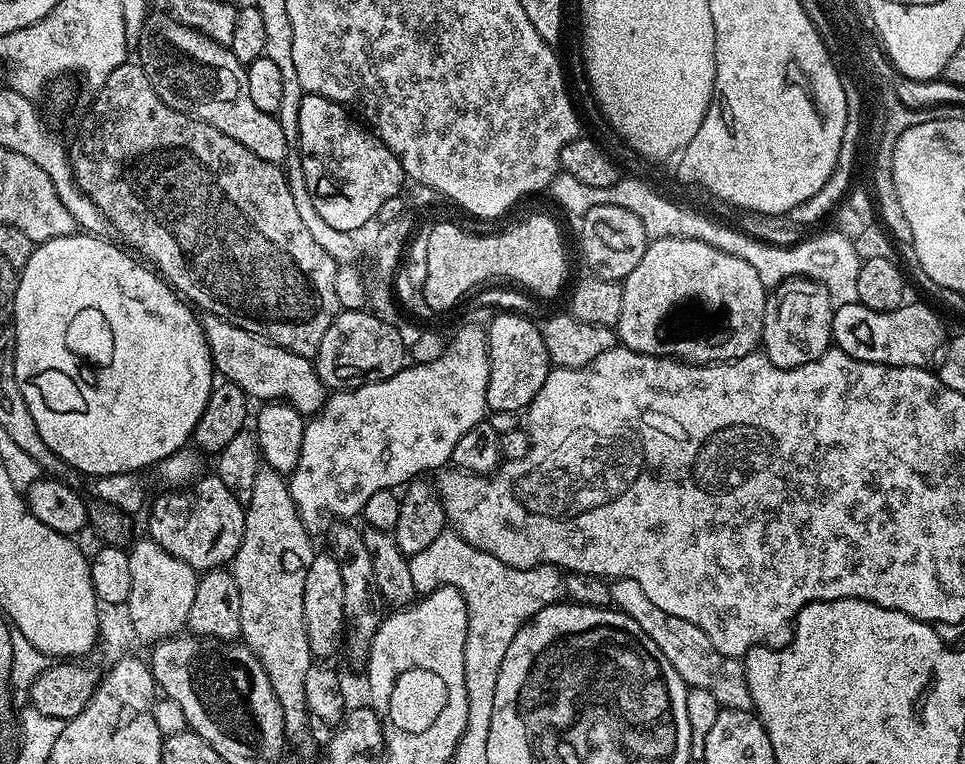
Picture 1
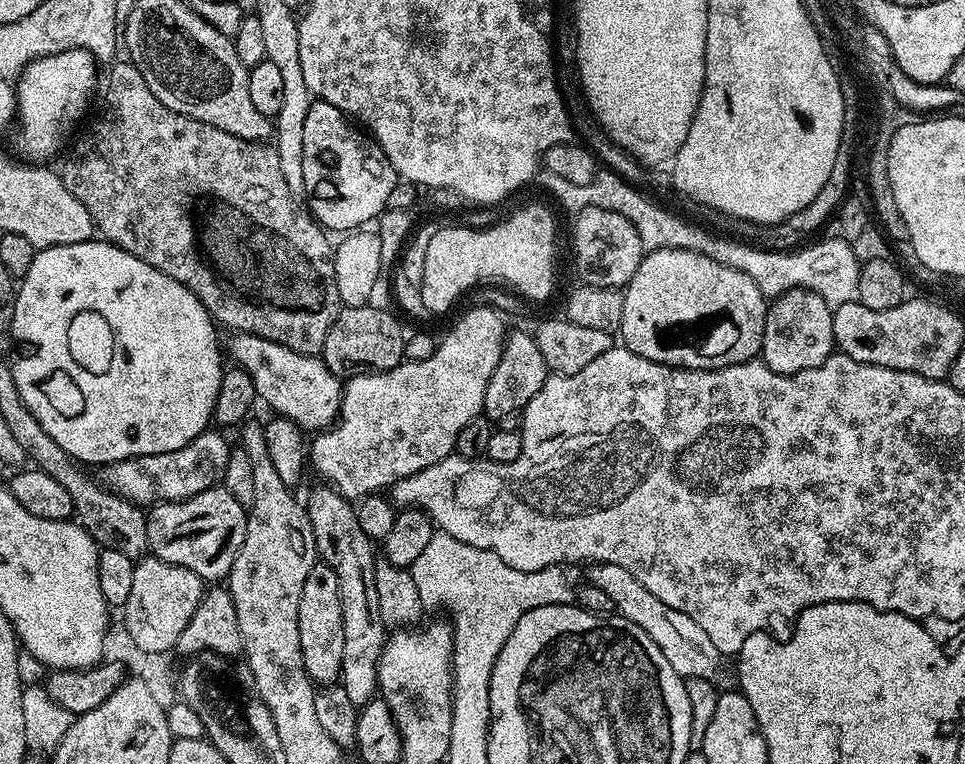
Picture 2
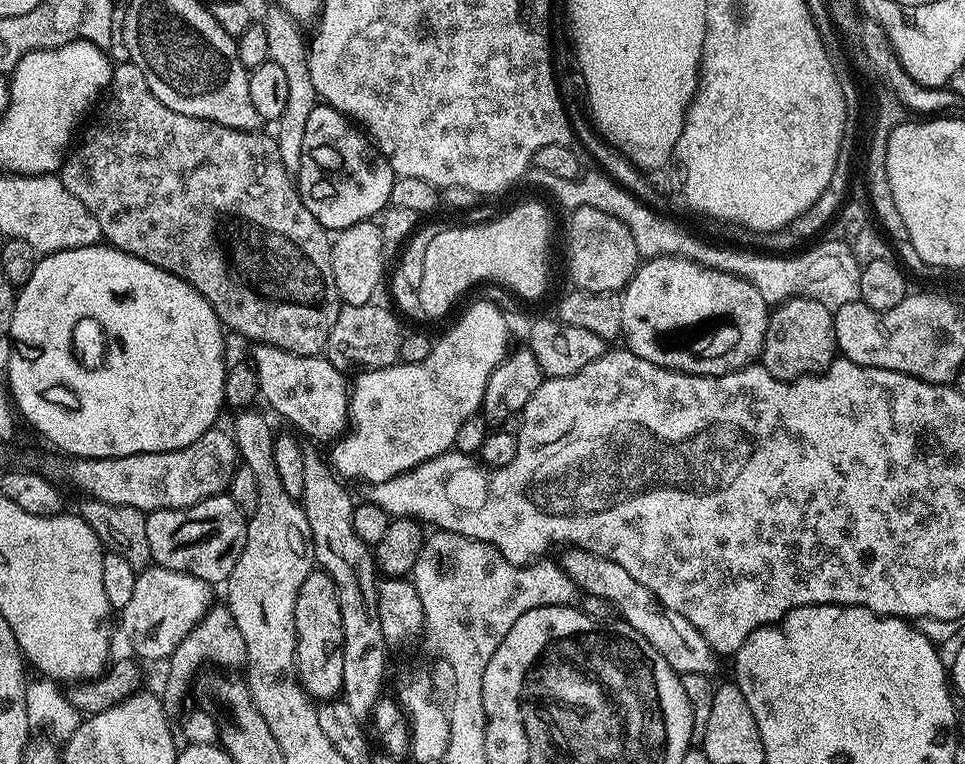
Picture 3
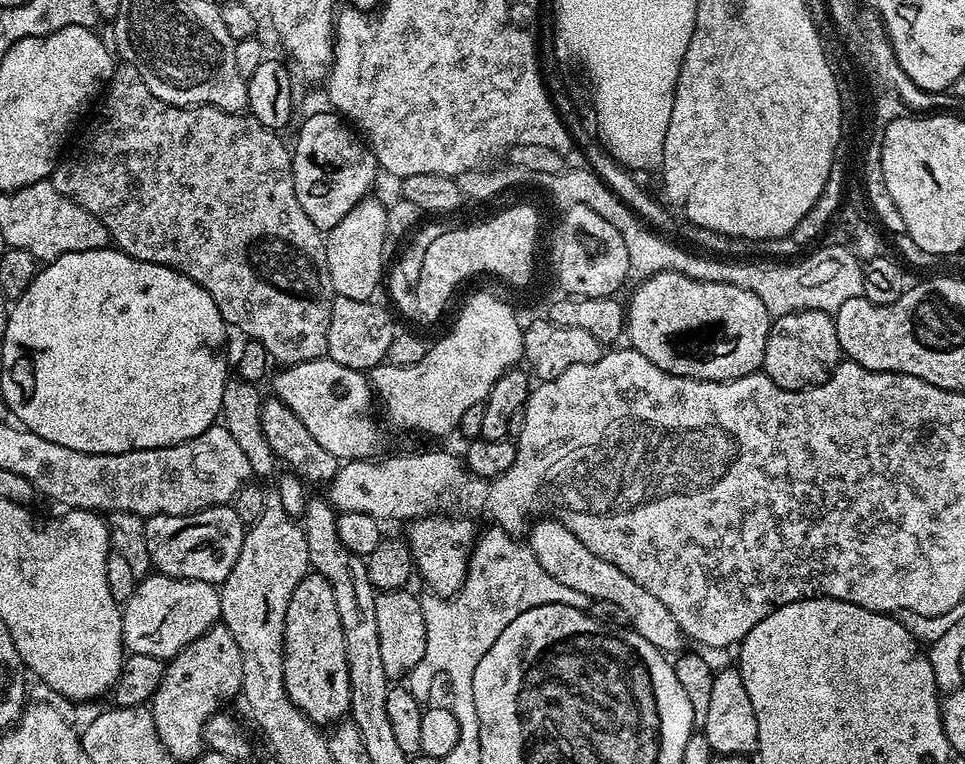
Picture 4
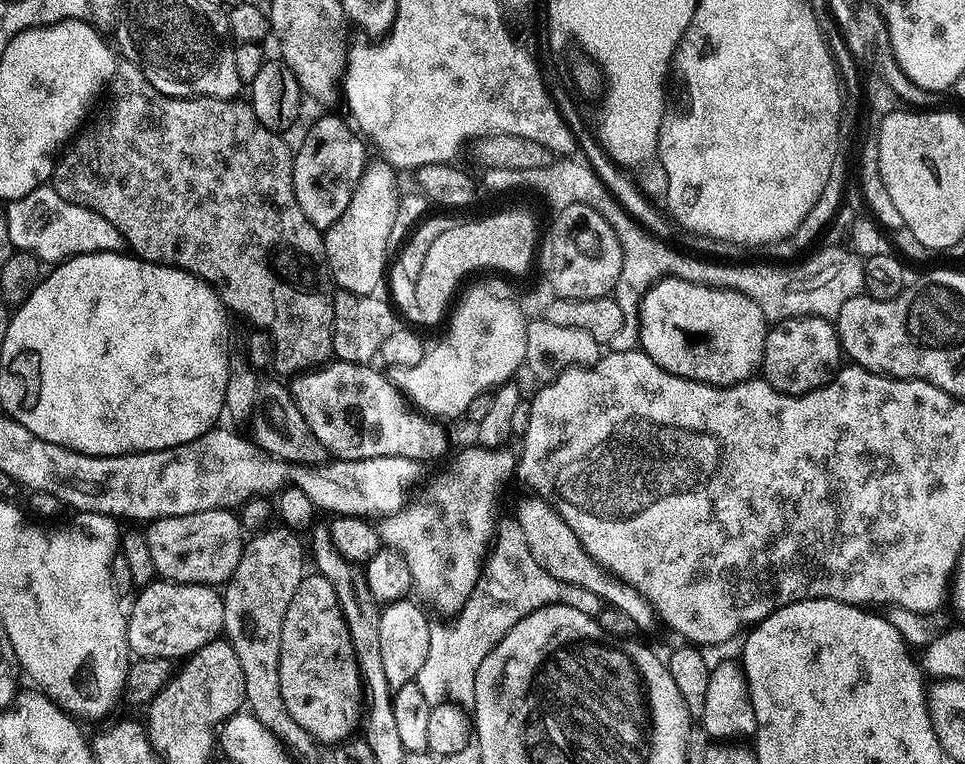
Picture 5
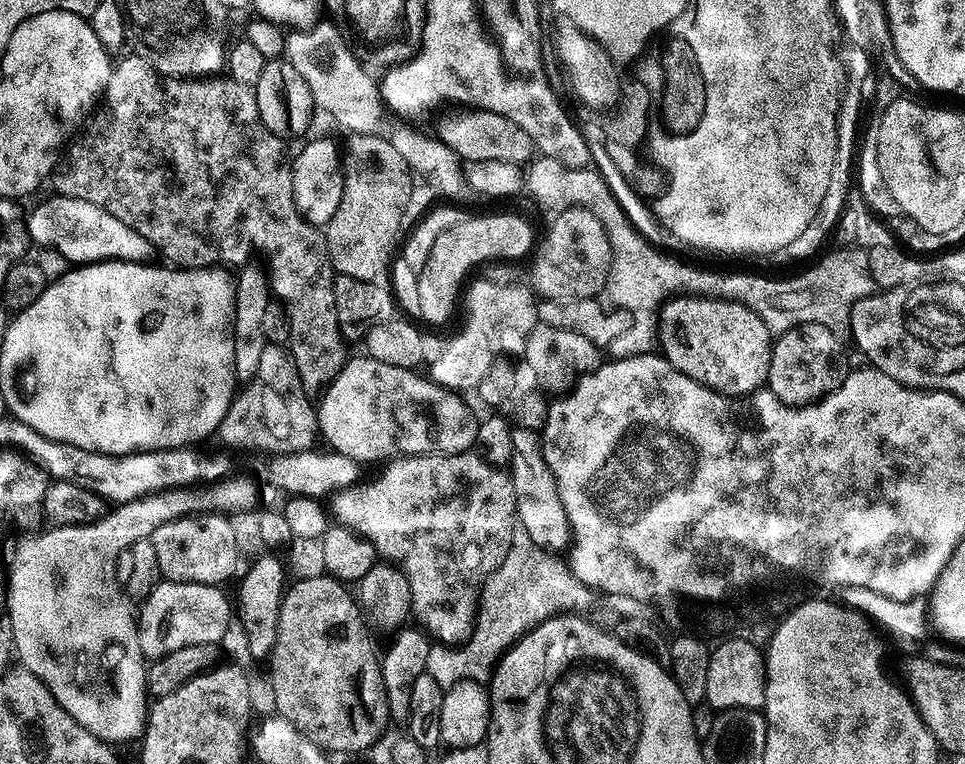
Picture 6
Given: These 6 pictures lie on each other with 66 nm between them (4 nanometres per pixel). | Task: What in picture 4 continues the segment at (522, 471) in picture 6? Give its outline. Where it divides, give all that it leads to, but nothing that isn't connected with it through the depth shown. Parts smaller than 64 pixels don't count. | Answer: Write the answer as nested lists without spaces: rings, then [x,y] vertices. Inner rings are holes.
[[[540,519],[544,520],[531,525],[532,533],[530,528],[526,544],[532,549],[542,570],[546,570],[546,574],[550,574],[554,582],[562,582],[562,586],[570,586],[572,592],[579,590],[589,601],[614,602],[621,610],[626,610],[632,631],[642,634],[642,638],[646,638],[659,652],[680,654],[685,651],[684,632],[678,626],[678,622],[674,622],[670,610],[666,610],[666,606],[662,606],[662,602],[658,602],[658,598],[654,598],[650,590],[642,590],[642,586],[638,586],[638,582],[630,578],[630,574],[622,574],[622,570],[618,570],[614,562],[606,562],[606,558],[598,558],[598,554],[594,554],[574,533],[566,530],[566,526],[560,520]]]

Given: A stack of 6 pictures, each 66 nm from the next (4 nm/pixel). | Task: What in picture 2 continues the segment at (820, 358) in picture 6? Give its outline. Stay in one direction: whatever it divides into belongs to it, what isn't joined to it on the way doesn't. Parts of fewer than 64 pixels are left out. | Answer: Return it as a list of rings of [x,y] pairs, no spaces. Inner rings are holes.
[[[792,288],[788,292],[775,297],[768,304],[768,312],[764,315],[764,333],[762,334],[762,346],[760,347],[760,356],[770,370],[774,370],[783,376],[793,376],[802,370],[814,370],[830,358],[836,348],[836,339],[834,338],[834,322],[832,321],[833,309],[814,290],[809,288]]]

